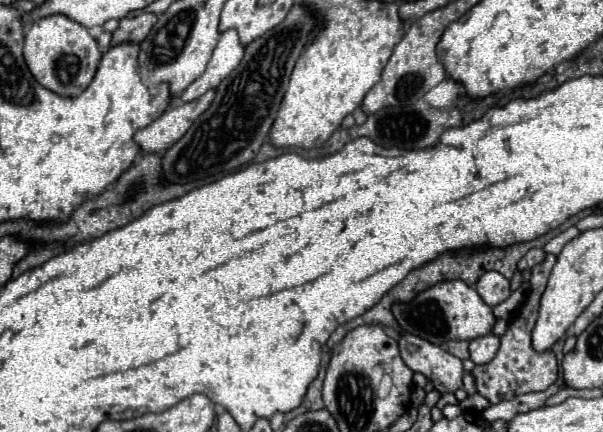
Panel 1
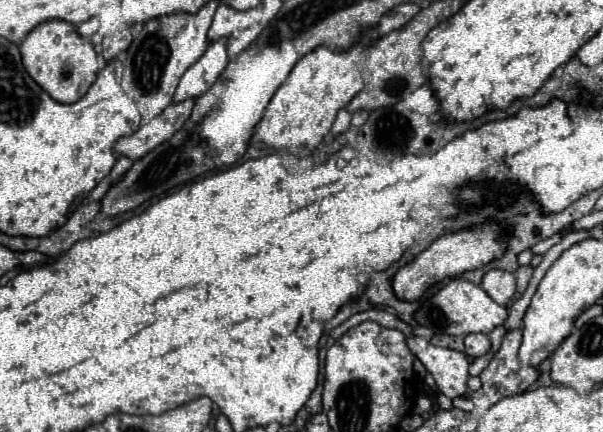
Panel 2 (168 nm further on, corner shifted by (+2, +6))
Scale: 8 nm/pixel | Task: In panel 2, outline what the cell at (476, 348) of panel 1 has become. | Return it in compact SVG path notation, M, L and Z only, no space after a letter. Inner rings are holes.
M468 334L464 338L466 342L466 354L472 358L484 356L486 352L490 352L490 338L488 334Z

